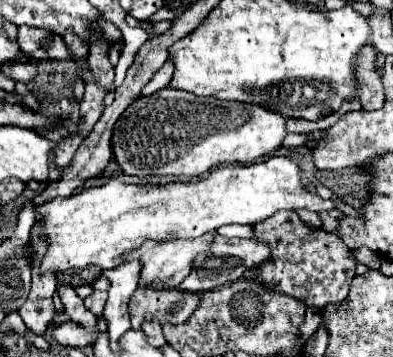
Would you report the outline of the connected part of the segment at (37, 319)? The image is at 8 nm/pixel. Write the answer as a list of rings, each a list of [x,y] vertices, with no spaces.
[[[32,271],[32,289],[28,301],[18,309],[22,321],[28,329],[32,329],[36,335],[44,335],[50,321],[56,317],[56,307],[52,303],[52,295],[56,291],[56,275],[38,275],[38,271]]]

